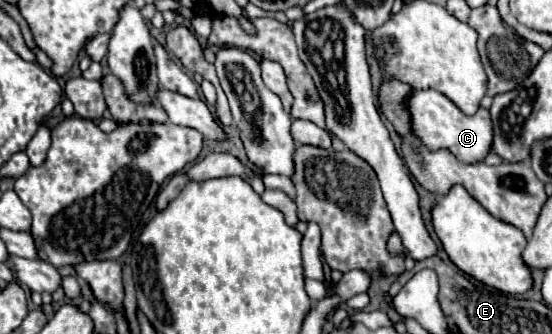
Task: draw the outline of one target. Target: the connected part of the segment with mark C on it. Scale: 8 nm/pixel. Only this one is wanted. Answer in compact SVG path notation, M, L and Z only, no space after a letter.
M411 90L411 94L405 100L407 112L411 116L411 134L421 140L421 144L435 152L435 150L449 150L457 160L465 164L481 162L487 152L491 150L491 140L493 140L493 128L491 128L491 118L489 110L479 108L477 114L467 116L463 114L447 96L443 96L437 90Z

